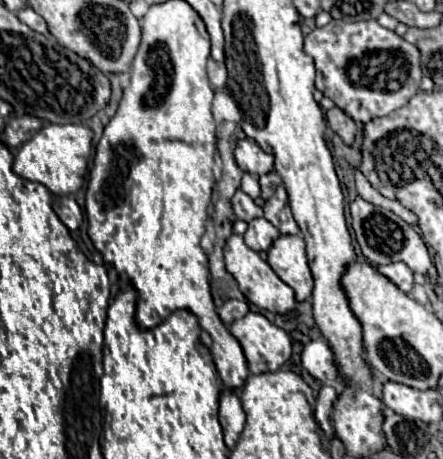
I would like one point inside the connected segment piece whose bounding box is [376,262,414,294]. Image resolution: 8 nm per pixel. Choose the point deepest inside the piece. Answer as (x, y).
(399, 273)

